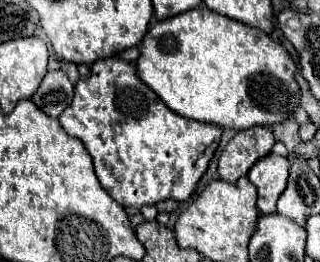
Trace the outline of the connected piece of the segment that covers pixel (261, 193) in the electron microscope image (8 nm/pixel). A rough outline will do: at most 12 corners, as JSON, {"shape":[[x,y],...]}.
{"shape":[[266,155],[248,173],[262,215],[276,213],[290,163]]}

